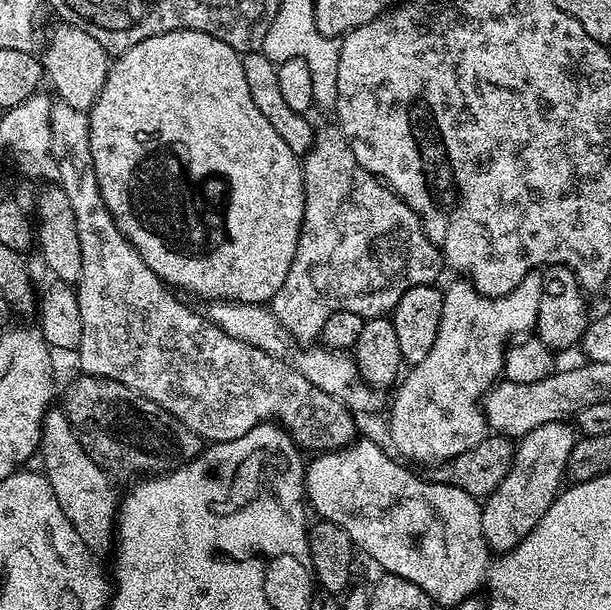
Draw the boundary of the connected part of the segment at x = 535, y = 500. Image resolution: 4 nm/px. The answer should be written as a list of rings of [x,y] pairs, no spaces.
[[[559,420],[546,426],[538,426],[538,430],[530,430],[530,434],[519,437],[515,445],[516,457],[512,460],[506,478],[487,496],[480,509],[482,534],[493,553],[499,554],[517,548],[522,538],[526,538],[526,534],[534,530],[542,514],[546,514],[565,483],[564,472],[566,476],[577,439],[577,429],[571,423]]]

